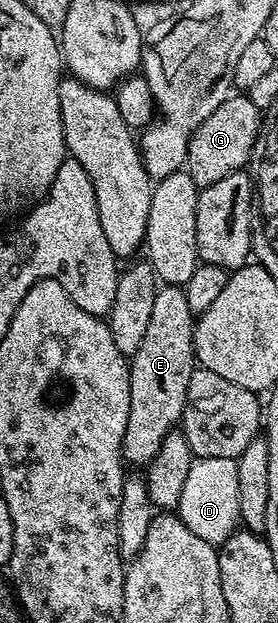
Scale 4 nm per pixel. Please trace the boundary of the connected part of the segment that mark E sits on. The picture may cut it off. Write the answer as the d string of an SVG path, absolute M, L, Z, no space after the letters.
M162 285L156 295L148 332L140 342L140 351L129 358L130 402L128 427L124 431L122 460L127 466L149 466L150 460L160 451L160 445L169 433L175 432L181 422L188 395L188 379L196 368L194 355L194 327L196 314L188 307L185 288Z

